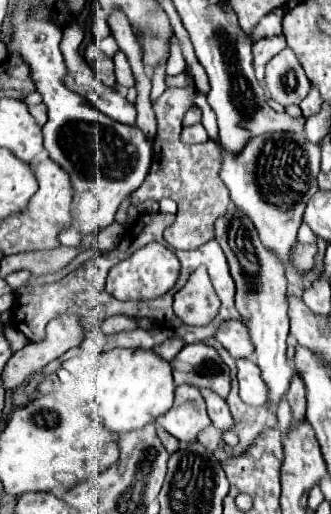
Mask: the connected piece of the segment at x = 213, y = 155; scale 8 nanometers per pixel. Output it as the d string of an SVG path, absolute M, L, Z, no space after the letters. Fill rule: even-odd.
M168 88L156 104L158 134L154 138L154 160L142 186L130 196L130 206L148 200L172 198L178 204L178 220L166 230L166 244L174 250L196 250L212 238L212 220L228 208L228 188L220 180L220 148L216 144L184 144L180 140L184 112L194 104L196 88Z

